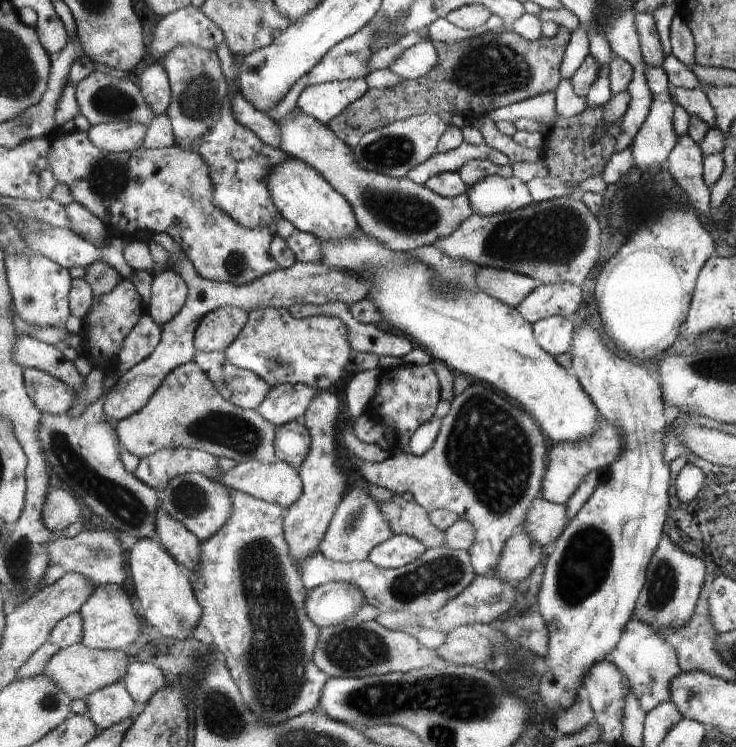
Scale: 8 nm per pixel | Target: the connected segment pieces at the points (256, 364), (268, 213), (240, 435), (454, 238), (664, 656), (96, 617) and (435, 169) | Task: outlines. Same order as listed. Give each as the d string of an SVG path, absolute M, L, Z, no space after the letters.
M277 307L251 311L245 330L226 350L231 364L255 372L269 386L301 383L321 390L335 386L354 354L349 328L341 318L319 315L298 319L290 309Z
M227 93L219 122L197 142L201 158L207 162L213 179L215 206L247 228L267 226L273 236L277 236L277 222L282 215L267 188L267 174L277 164L283 164L287 154L265 144L253 129L238 121L229 102L231 94Z
M193 360L177 366L141 412L121 420L118 435L125 448L140 459L163 449L185 447L201 449L211 456L229 458L239 464L249 460L273 464L277 462L274 444L277 429L258 410L239 408L227 400L208 373Z
M557 197L547 202L531 204L527 208L490 217L475 213L459 226L457 232L437 240L434 245L451 258L457 260L465 258L482 266L524 274L541 280L543 285L568 282L579 286L587 276L587 272L591 270L591 266L595 264L597 236L599 236L599 224L582 201L574 197Z
M630 617L627 620L625 628L619 636L619 642L615 644L615 648L609 654L603 656L603 660L609 662L619 672L623 672L631 692L635 694L639 708L645 711L653 710L657 704L671 701L669 682L673 680L673 676L677 676L681 672L676 654L658 632L649 628L647 624L643 624L639 618Z
M121 585L98 586L95 594L83 604L79 612L83 616L83 630L85 630L83 645L102 651L127 651L128 647L139 638L144 619L138 611L137 604L131 599L130 592Z
M465 141L454 151L435 153L427 162L417 165L412 171L409 171L408 177L413 182L424 185L429 182L430 178L435 178L444 172L458 171L475 159L492 160L497 166L507 166L513 164L514 161L503 152L499 152L487 144L477 146Z

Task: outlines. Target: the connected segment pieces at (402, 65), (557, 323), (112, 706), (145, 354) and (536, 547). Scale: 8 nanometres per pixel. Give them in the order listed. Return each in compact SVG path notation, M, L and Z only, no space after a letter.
M421 41L405 50L402 56L393 62L391 68L395 74L411 80L419 80L439 64L439 52L431 41Z
M550 316L536 322L533 328L537 344L549 356L564 355L572 347L574 326L570 318Z
M115 682L97 690L85 702L88 715L101 731L136 716L137 703L123 682Z
M145 313L141 322L129 332L129 336L123 344L123 350L119 352L117 374L125 374L149 358L152 351L161 344L162 336L162 326L154 322L151 315Z
M519 527L507 540L495 572L501 580L509 584L519 584L533 572L544 557L545 551L541 546Z

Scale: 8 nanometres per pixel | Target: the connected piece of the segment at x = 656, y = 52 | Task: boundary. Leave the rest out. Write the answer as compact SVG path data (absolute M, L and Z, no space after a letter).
M635 13L635 28L637 28L637 34L639 34L639 46L643 64L661 68L664 57L651 14Z

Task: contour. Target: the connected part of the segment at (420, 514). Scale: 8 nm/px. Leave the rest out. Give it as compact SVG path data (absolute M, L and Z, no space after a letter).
M395 494L393 500L389 502L381 502L381 512L387 520L387 524L391 524L391 530L395 535L409 535L417 540L421 540L428 548L437 548L445 546L445 530L439 530L437 526L431 522L429 512L421 506L417 501L407 501L401 494Z

